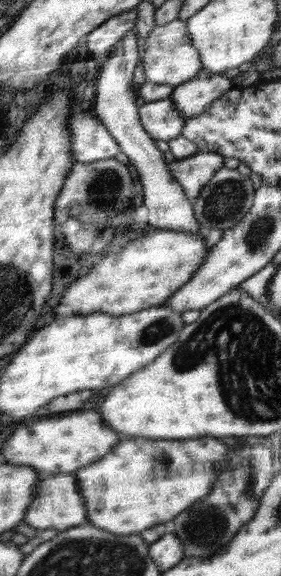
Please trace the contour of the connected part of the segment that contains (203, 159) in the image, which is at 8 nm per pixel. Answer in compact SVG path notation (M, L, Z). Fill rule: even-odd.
M197 152L184 159L175 159L168 167L187 198L193 201L216 171L225 167L224 158L223 155L214 152Z

